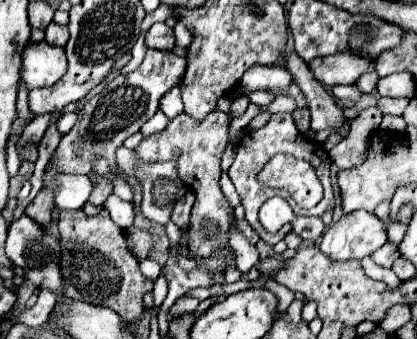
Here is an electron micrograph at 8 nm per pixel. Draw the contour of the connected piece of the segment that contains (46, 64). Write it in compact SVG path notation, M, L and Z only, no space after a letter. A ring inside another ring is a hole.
M46 42L40 44L26 44L22 50L22 72L20 78L32 88L52 86L66 74L66 54L64 48L50 46Z

